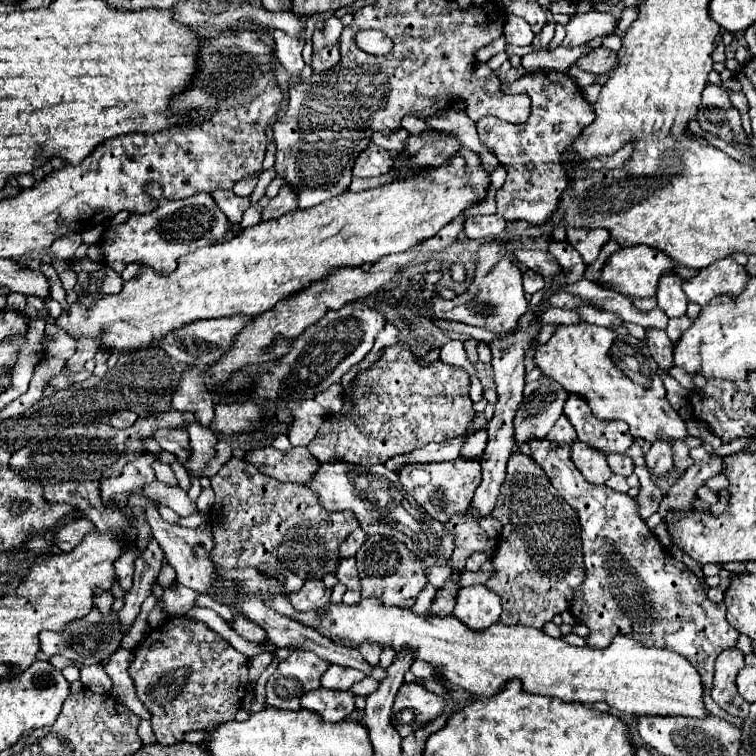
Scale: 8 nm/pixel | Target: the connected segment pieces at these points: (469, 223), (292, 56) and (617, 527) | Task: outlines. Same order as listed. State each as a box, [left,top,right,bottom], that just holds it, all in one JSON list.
[[464,214,506,240],[266,28,304,76],[530,440,740,688]]

